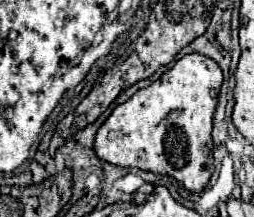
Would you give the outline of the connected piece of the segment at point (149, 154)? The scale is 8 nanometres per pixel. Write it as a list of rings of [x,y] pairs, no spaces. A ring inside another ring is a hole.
[[[200,53],[184,55],[174,63],[170,71],[166,71],[158,81],[150,83],[144,89],[138,89],[128,101],[116,105],[110,117],[102,123],[94,139],[94,151],[102,161],[108,161],[118,167],[136,167],[144,171],[152,171],[156,175],[172,175],[176,177],[188,191],[198,193],[202,191],[210,175],[214,171],[214,157],[212,157],[212,117],[218,103],[218,93],[222,85],[222,71],[214,59],[208,59]],[[170,111],[174,113],[174,121],[168,121]]]

